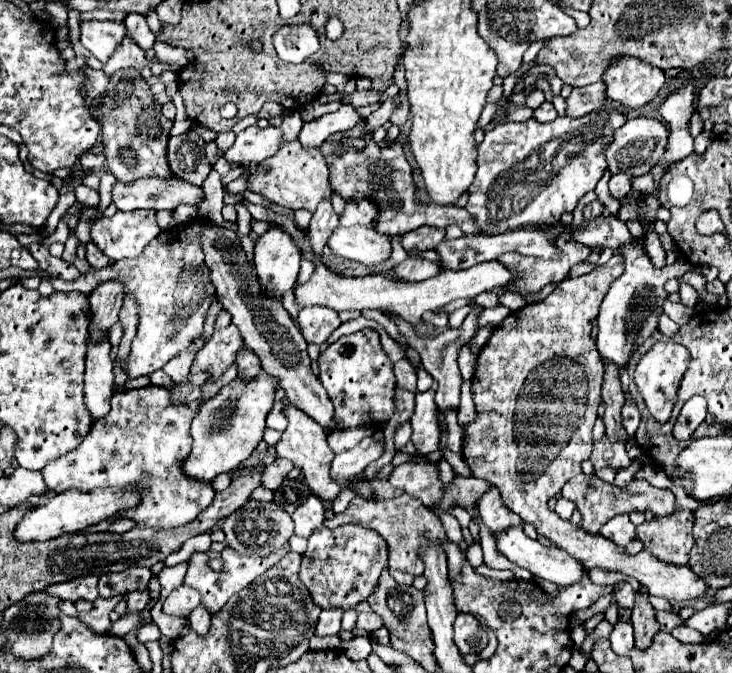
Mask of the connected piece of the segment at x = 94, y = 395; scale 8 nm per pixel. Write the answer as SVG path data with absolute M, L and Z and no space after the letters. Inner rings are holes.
M107 336L99 344L87 344L87 372L85 372L85 404L95 424L111 410L113 396L113 360L109 358L111 344Z

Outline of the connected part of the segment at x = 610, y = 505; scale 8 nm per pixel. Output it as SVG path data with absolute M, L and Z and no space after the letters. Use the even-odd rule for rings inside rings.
M579 474L579 476L571 478L571 480L565 484L563 496L565 496L567 500L575 502L575 506L577 506L577 510L581 512L581 518L583 518L581 526L583 526L585 532L591 532L591 534L597 534L599 528L601 528L607 520L611 520L611 518L615 518L615 516L619 516L619 514L627 514L627 512L631 512L631 510L641 510L641 512L651 510L655 516L667 516L667 514L671 514L671 512L677 510L677 508L675 508L675 496L673 496L671 490L653 488L653 486L651 486L649 482L645 482L645 480L633 480L633 482L629 482L625 488L619 488L619 486L615 486L615 484L609 484L609 482L599 480L595 474L591 474L591 476Z

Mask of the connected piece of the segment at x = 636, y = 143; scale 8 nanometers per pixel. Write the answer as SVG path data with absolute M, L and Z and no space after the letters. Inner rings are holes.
M631 118L619 130L615 130L613 142L605 148L605 160L609 164L611 174L631 172L631 176L649 174L651 168L661 160L667 146L667 128L655 118Z

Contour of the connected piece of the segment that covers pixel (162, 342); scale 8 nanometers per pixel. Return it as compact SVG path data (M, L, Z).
M203 218L163 230L155 240L151 240L151 244L143 250L143 254L133 260L119 260L101 270L91 270L89 274L81 276L75 282L65 282L56 277L49 278L49 282L53 284L53 288L57 292L78 291L83 294L89 294L97 286L99 280L103 280L103 282L119 280L125 286L125 294L135 296L135 300L139 304L139 328L137 328L137 336L135 336L133 344L131 344L131 356L125 362L125 370L127 370L129 378L137 378L143 374L151 376L155 370L163 368L171 358L175 358L181 350L189 348L191 342L195 342L197 338L203 336L205 316L215 298L215 286L211 286L211 276L207 276L203 248L199 248L199 232L203 232Z

